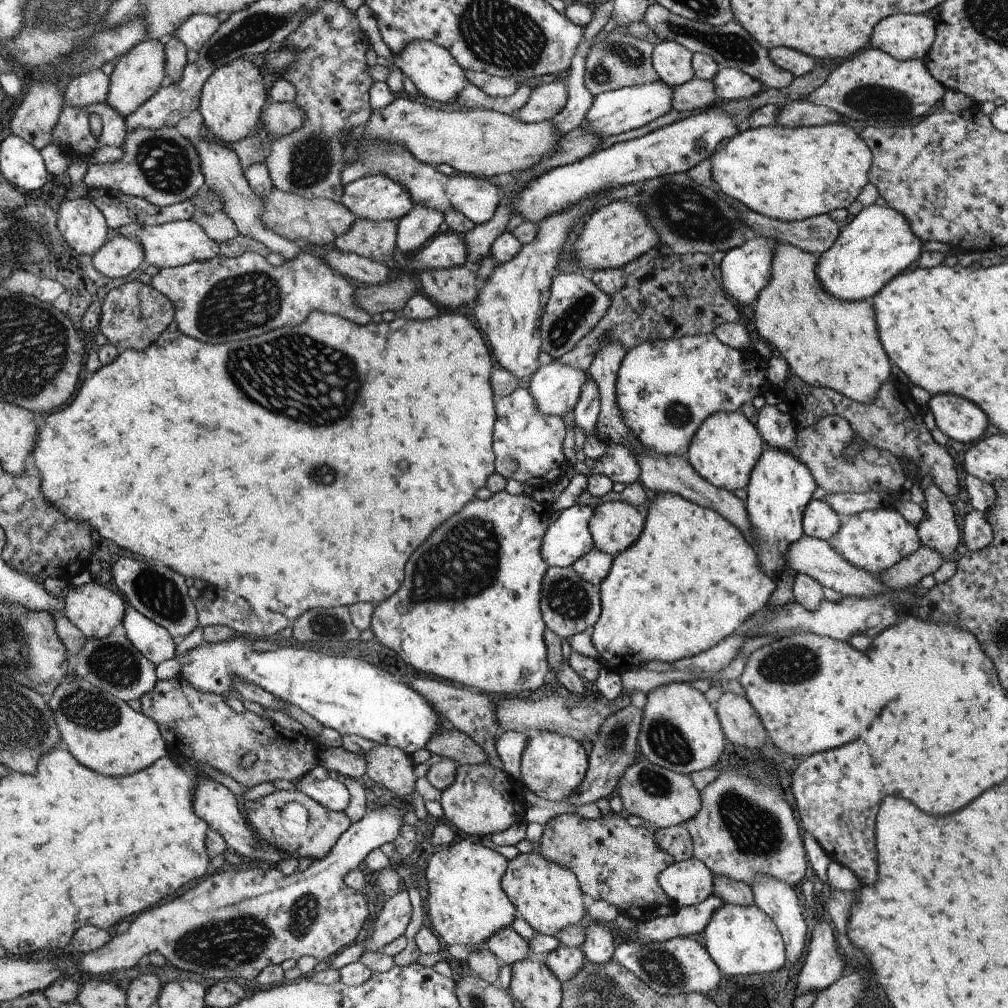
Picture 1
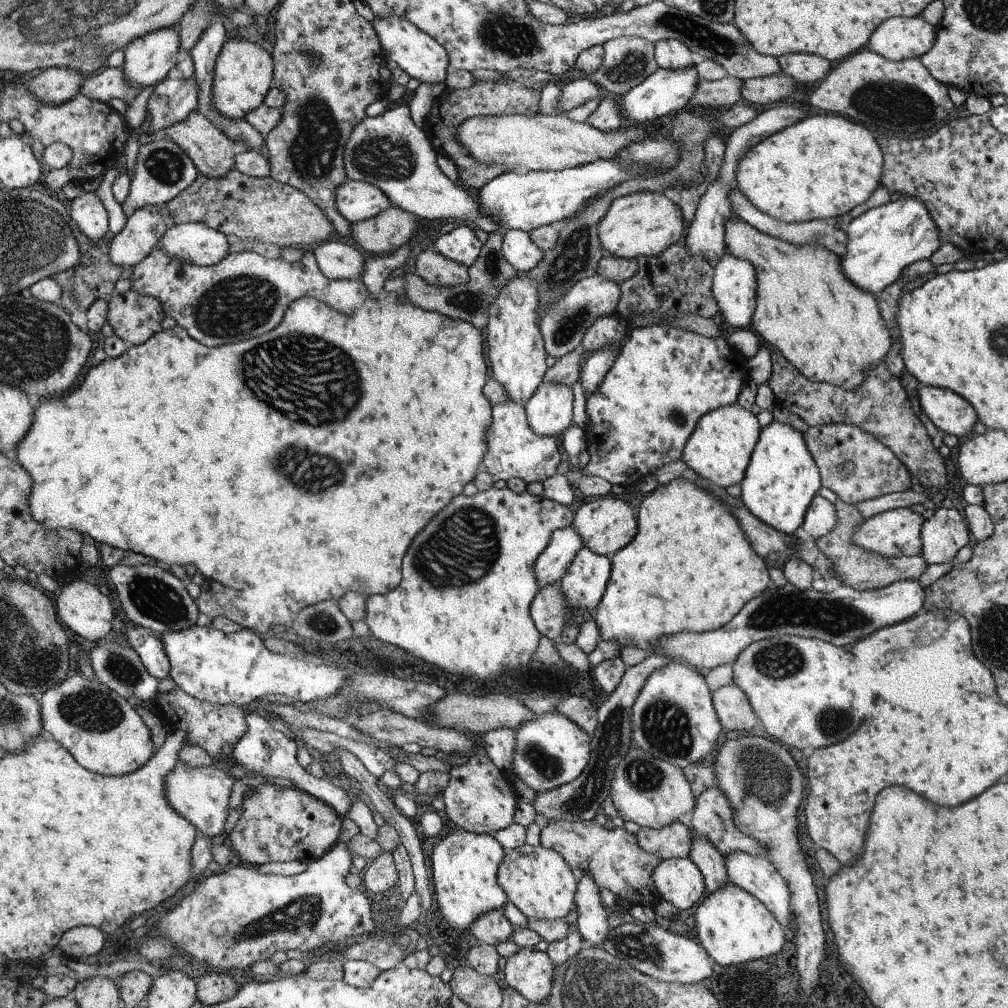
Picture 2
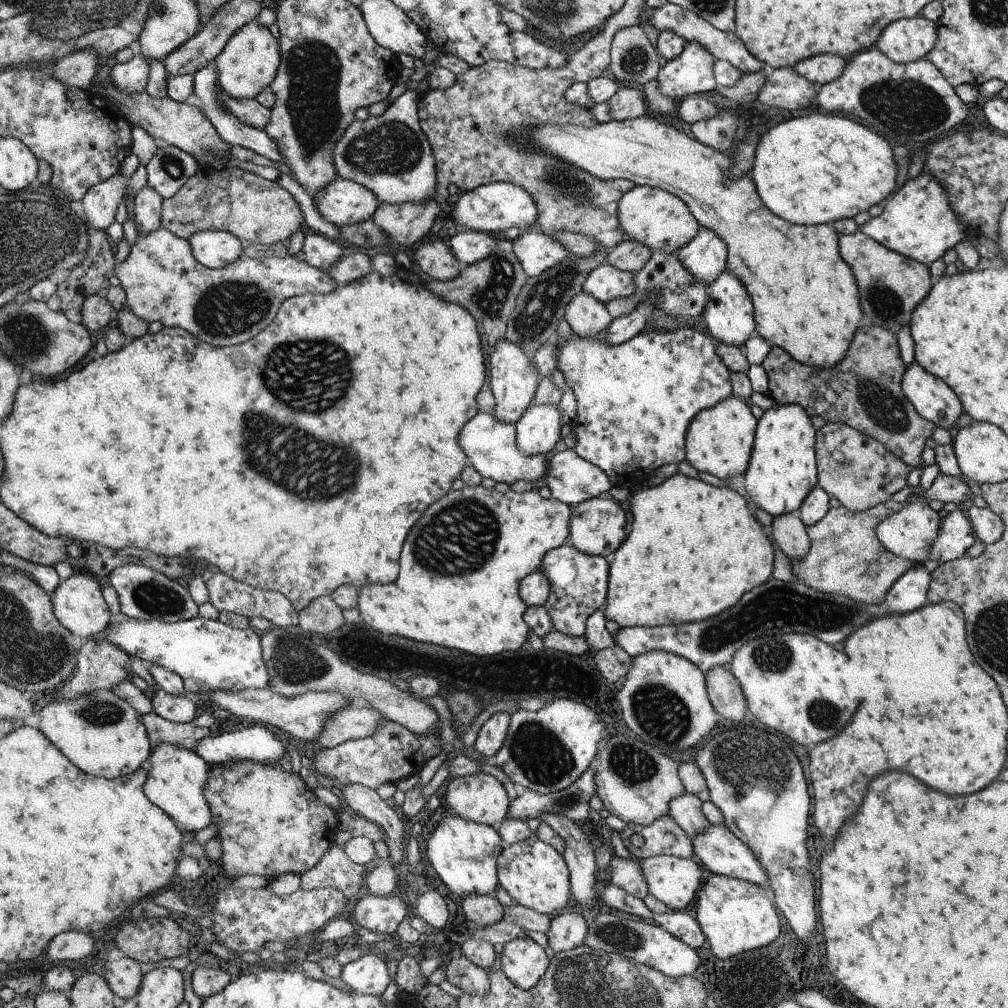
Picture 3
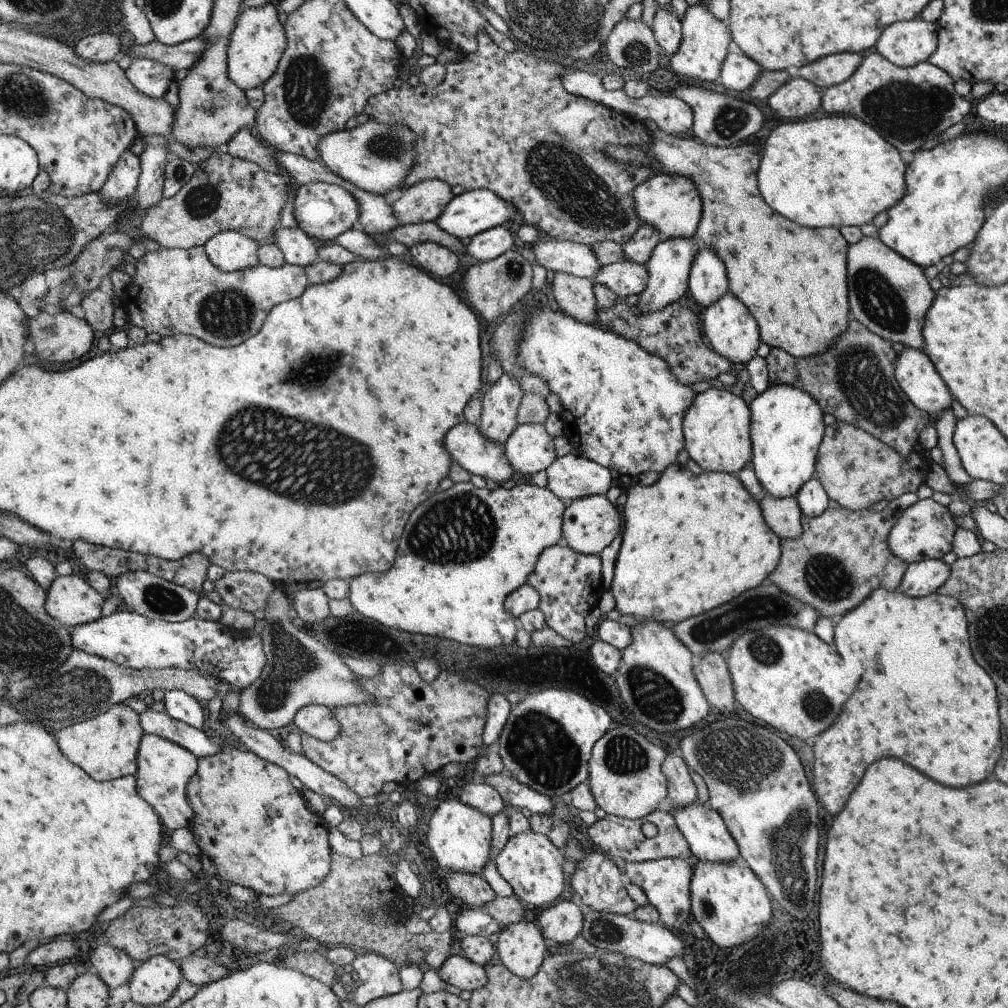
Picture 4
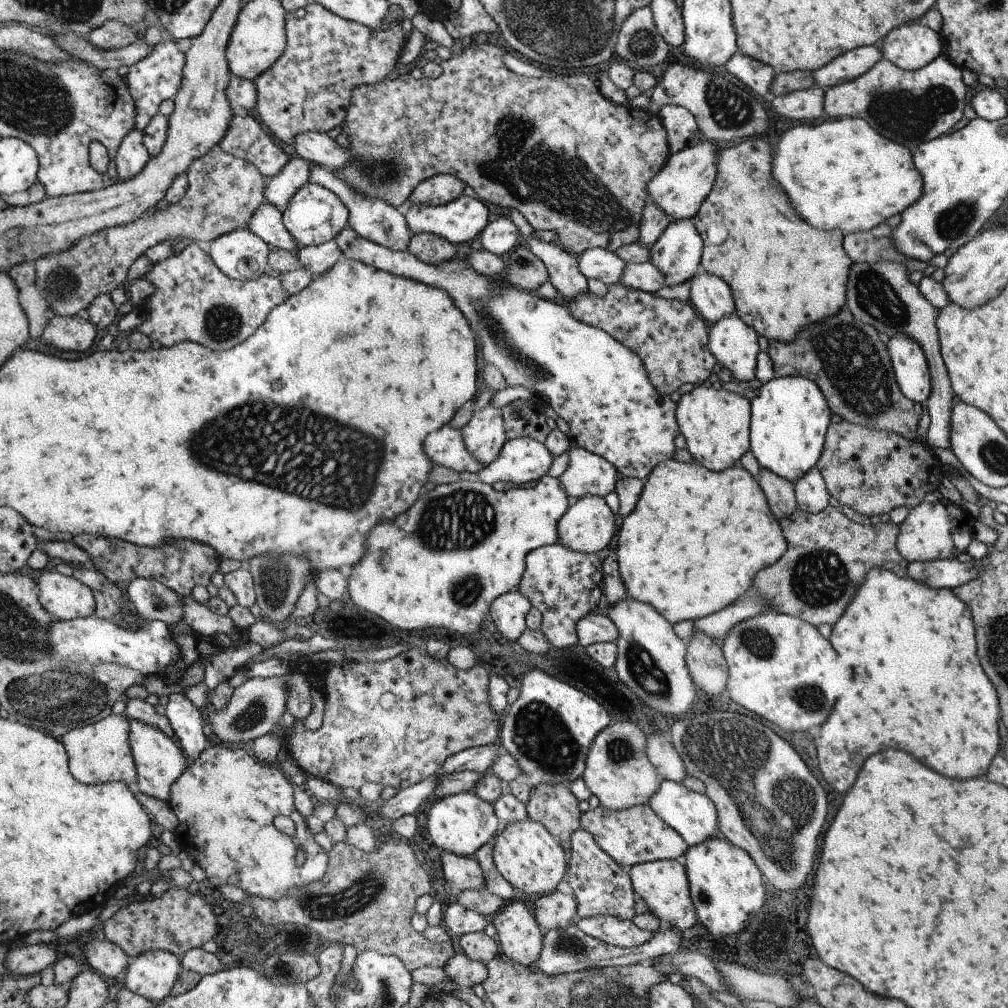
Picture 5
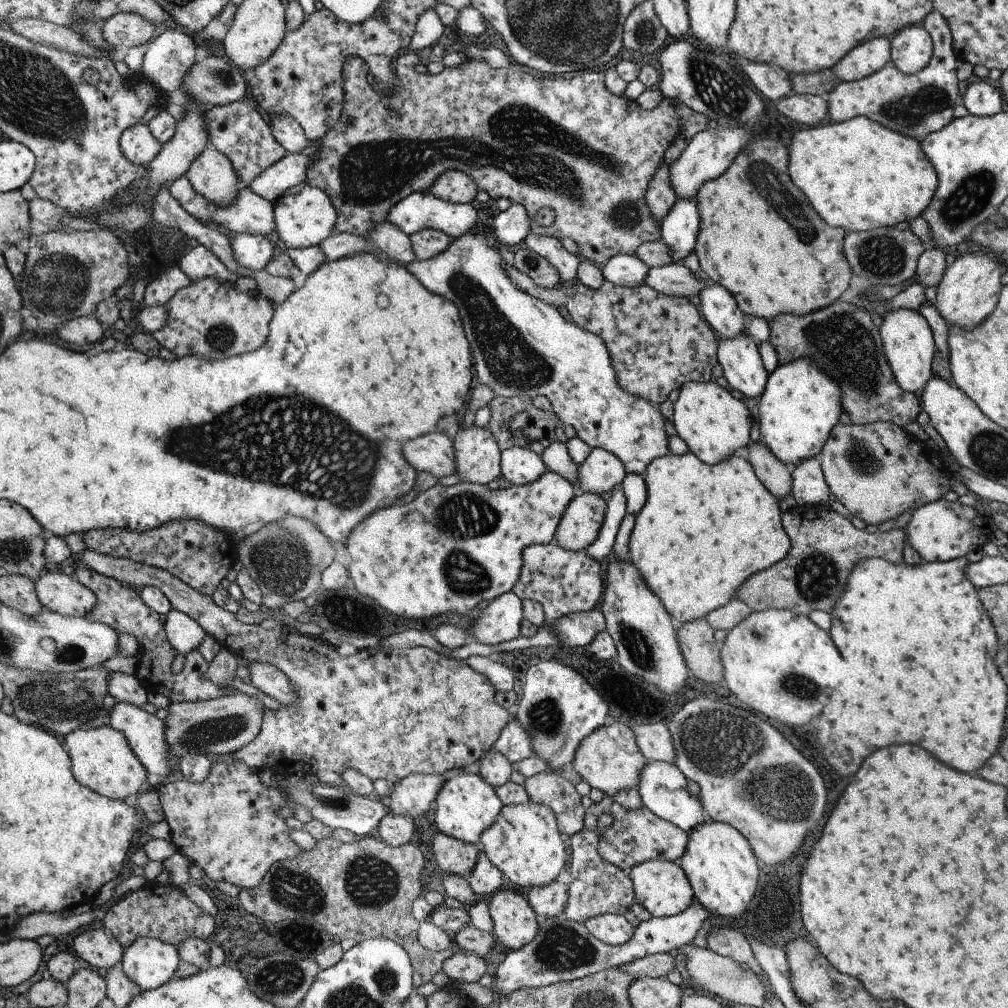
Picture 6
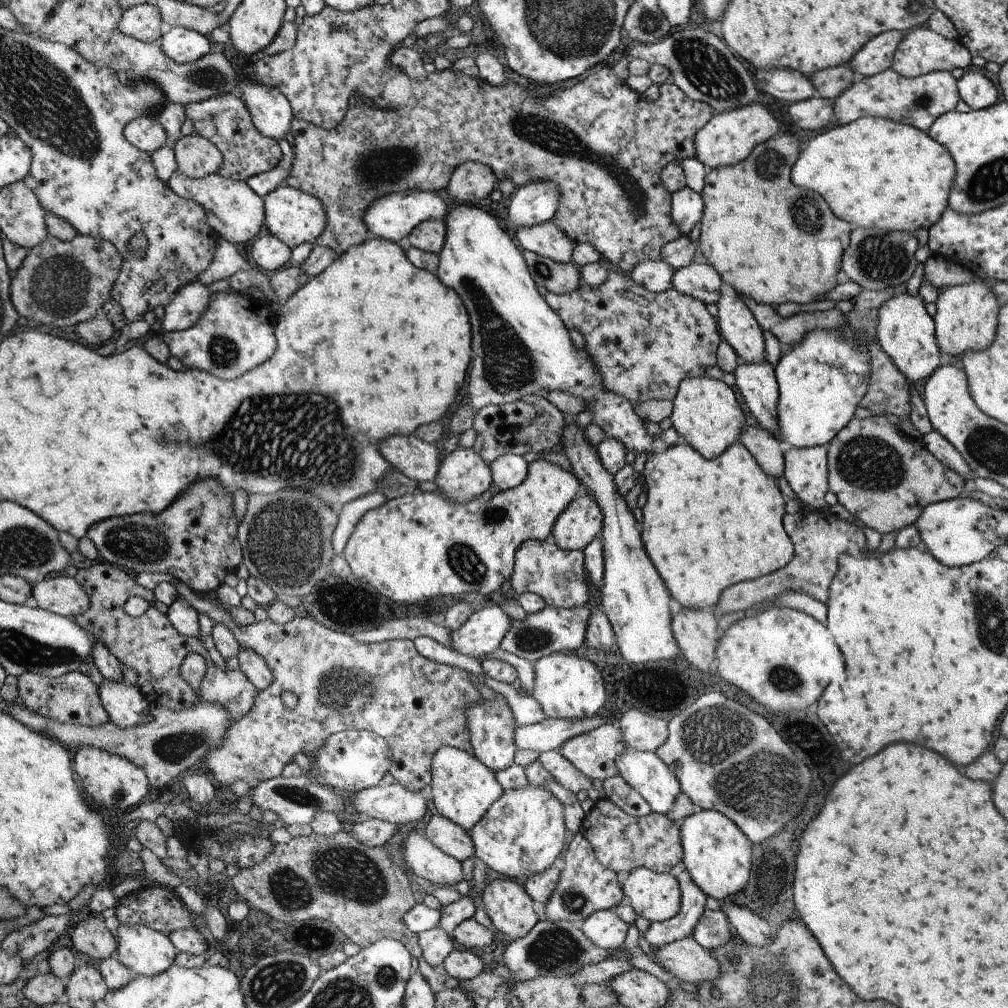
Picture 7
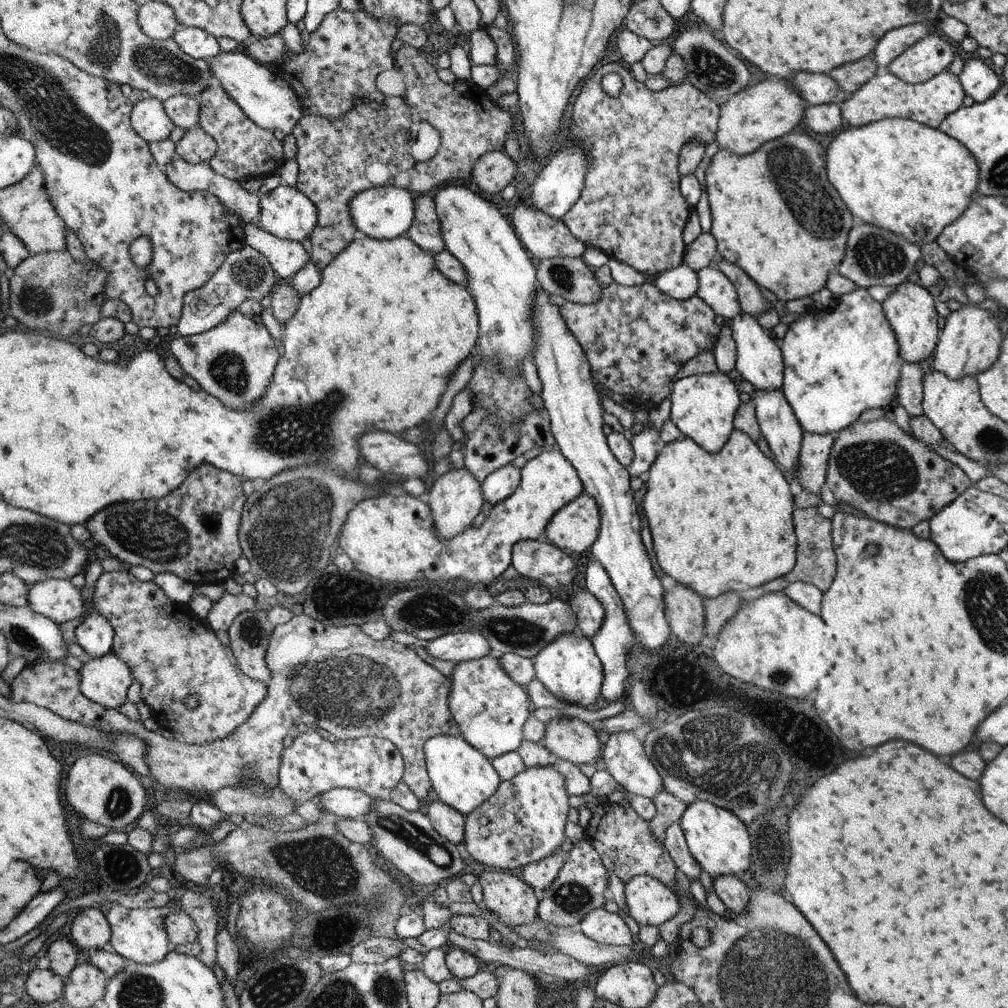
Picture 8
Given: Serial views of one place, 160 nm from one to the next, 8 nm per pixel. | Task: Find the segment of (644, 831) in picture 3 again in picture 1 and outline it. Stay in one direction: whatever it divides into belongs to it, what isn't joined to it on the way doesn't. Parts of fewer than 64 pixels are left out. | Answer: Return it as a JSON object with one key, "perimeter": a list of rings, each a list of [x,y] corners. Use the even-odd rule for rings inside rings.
{"perimeter":[[[686,824],[659,829],[656,840],[659,847],[672,855],[675,861],[685,861],[693,856],[693,840]]]}

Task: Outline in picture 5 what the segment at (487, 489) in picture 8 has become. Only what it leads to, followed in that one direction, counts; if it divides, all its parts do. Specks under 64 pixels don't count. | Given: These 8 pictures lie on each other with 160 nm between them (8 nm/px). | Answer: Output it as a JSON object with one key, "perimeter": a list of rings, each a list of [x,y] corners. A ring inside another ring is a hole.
{"perimeter":[[[524,436],[507,440],[495,463],[479,472],[479,481],[492,485],[496,482],[512,482],[522,486],[541,480],[552,466],[552,454],[542,442]]]}

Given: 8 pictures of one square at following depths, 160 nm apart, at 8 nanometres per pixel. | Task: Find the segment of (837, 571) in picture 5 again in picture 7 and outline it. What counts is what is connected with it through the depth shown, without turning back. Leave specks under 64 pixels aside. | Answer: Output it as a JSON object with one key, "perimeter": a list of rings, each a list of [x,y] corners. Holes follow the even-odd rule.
{"perimeter":[[[802,508],[795,514],[784,515],[783,525],[795,546],[792,560],[777,571],[763,577],[733,584],[721,592],[720,600],[715,606],[721,608],[723,615],[738,610],[748,610],[761,603],[773,603],[773,600],[784,591],[794,589],[804,591],[819,601],[826,603],[829,597],[829,586],[837,571],[837,558],[842,553],[853,557],[859,551],[869,551],[876,554],[876,538],[856,524],[840,519],[830,510],[807,510]]]}

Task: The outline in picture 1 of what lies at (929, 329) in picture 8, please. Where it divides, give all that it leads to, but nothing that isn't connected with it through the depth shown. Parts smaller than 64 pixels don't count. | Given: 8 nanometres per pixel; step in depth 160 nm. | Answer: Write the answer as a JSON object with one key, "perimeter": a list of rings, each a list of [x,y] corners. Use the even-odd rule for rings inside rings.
{"perimeter":[[[953,394],[932,395],[928,405],[935,418],[936,426],[952,441],[962,442],[966,447],[975,444],[983,438],[984,430],[989,424],[986,413],[973,402]]]}

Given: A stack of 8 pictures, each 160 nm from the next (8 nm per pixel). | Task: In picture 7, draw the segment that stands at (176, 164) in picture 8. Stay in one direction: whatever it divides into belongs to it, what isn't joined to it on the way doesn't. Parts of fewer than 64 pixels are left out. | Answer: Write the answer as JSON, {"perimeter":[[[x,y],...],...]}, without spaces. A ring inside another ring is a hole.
{"perimeter":[[[176,170],[167,185],[179,196],[195,200],[206,209],[212,228],[222,239],[234,244],[248,242],[265,231],[265,204],[263,198],[257,195],[247,181],[235,181],[214,173],[202,178],[190,178]]]}

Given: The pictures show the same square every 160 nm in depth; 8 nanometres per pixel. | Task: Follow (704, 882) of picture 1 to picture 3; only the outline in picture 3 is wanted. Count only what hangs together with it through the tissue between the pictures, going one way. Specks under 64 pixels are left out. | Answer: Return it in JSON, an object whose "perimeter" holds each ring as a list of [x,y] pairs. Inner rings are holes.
{"perimeter":[[[659,855],[640,864],[650,893],[671,910],[686,911],[702,888],[702,870],[694,860]]]}

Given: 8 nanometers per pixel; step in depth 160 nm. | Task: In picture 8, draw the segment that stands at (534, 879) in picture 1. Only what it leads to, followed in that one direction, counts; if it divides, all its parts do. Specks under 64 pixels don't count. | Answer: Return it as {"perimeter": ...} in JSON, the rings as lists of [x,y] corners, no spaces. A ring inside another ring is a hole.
{"perimeter":[[[552,764],[525,767],[514,778],[502,781],[490,799],[465,816],[464,848],[471,859],[484,866],[504,870],[524,868],[528,863],[548,858],[560,848],[566,816],[571,809],[563,773]]]}

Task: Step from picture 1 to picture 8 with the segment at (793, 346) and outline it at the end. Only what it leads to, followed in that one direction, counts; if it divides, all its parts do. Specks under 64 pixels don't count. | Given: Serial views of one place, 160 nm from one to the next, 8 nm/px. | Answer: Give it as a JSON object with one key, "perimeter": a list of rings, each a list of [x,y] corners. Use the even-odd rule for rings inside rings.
{"perimeter":[[[790,133],[765,142],[760,148],[747,155],[737,155],[728,149],[719,149],[707,164],[707,168],[705,168],[706,194],[708,194],[713,220],[710,233],[716,239],[719,253],[728,262],[738,265],[746,272],[768,296],[772,299],[780,300],[780,302],[788,302],[788,300],[794,300],[795,298],[810,296],[814,292],[822,290],[828,280],[829,272],[834,270],[834,268],[838,268],[838,264],[844,258],[844,253],[846,252],[846,240],[850,228],[854,226],[854,218],[848,212],[846,204],[836,194],[836,190],[832,190],[832,184],[828,184],[828,176],[826,176],[824,168],[826,168],[826,152],[824,152],[824,146],[818,140],[810,138],[810,136]]]}

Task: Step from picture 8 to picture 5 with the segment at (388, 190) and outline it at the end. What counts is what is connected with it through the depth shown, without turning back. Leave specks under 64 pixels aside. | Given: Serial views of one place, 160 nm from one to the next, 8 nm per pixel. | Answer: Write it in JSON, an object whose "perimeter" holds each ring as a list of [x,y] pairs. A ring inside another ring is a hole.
{"perimeter":[[[460,196],[460,199],[452,200],[452,203],[440,206],[406,205],[402,208],[402,211],[406,216],[406,223],[412,234],[431,233],[450,241],[451,244],[456,246],[476,240],[490,223],[488,207],[480,200],[470,196]]]}

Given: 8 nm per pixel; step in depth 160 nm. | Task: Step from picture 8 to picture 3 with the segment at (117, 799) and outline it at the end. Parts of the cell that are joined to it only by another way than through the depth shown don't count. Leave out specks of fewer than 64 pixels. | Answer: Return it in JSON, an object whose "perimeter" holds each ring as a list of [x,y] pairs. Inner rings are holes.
{"perimeter":[[[94,690],[94,692],[90,692],[90,694],[86,694],[86,696],[78,696],[78,698],[72,698],[72,700],[51,700],[44,706],[44,708],[41,708],[41,712],[39,713],[42,720],[40,720],[40,726],[39,730],[74,764],[75,766],[78,766],[78,768],[82,769],[83,772],[86,772],[87,774],[106,778],[106,779],[112,779],[112,778],[122,778],[122,776],[131,775],[132,773],[139,771],[141,768],[145,767],[148,759],[151,756],[152,752],[152,745],[150,742],[150,738],[148,737],[148,734],[146,733],[146,728],[142,724],[142,716],[126,702],[126,700],[123,700],[122,698],[119,698],[116,694],[114,694],[112,691],[108,690]]]}

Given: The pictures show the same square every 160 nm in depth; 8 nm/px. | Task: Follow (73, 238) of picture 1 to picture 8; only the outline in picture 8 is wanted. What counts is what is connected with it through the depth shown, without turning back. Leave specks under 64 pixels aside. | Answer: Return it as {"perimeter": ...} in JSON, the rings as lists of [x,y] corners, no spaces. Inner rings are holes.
{"perimeter":[[[150,96],[136,104],[131,124],[148,144],[168,139],[170,132],[176,127],[168,116],[163,101]]]}

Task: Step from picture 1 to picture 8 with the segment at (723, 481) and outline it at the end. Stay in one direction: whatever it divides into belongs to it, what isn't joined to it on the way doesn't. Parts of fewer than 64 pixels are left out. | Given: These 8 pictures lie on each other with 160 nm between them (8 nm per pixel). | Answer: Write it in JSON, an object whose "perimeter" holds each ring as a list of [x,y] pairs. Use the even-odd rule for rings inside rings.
{"perimeter":[[[723,372],[683,377],[674,384],[671,392],[670,419],[705,452],[716,453],[726,444],[734,430],[733,420],[741,405],[740,392],[735,382]]]}

